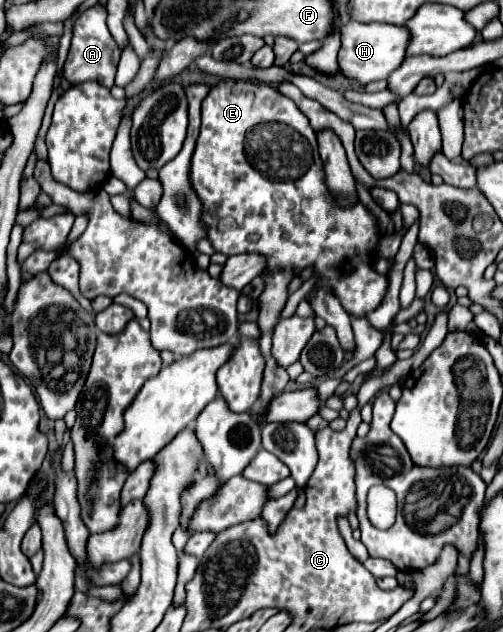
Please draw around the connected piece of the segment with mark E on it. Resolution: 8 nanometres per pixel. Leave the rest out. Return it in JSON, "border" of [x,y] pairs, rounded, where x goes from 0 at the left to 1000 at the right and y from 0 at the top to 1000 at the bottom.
{"border":[[[441,127],[429,136],[417,139],[414,152],[402,158],[402,199],[398,199],[398,215],[390,225],[390,237],[382,247],[382,263],[378,263],[378,285],[382,294],[394,307],[394,313],[406,323],[406,354],[414,358],[414,380],[421,383],[421,389],[429,392],[429,399],[441,399],[449,405],[465,405],[465,402],[493,402],[493,399],[513,399],[521,405],[529,405],[533,421],[529,427],[545,430],[545,427],[569,427],[573,421],[584,424],[588,434],[596,434],[608,421],[624,421],[624,427],[636,434],[632,440],[632,453],[644,456],[660,456],[660,462],[676,472],[684,491],[692,497],[704,497],[712,503],[728,500],[732,494],[740,494],[763,472],[767,456],[771,456],[771,443],[767,437],[755,437],[740,421],[736,411],[748,402],[748,386],[755,380],[751,373],[751,358],[748,358],[748,345],[712,320],[696,329],[676,329],[668,326],[668,316],[660,313],[660,307],[652,304],[648,291],[644,291],[644,263],[632,244],[632,225],[628,225],[628,209],[620,206],[612,187],[604,187],[604,180],[584,168],[581,158],[573,158],[569,152],[561,152],[553,146],[549,136],[541,133],[517,133],[517,130],[485,130],[485,127]]]}

